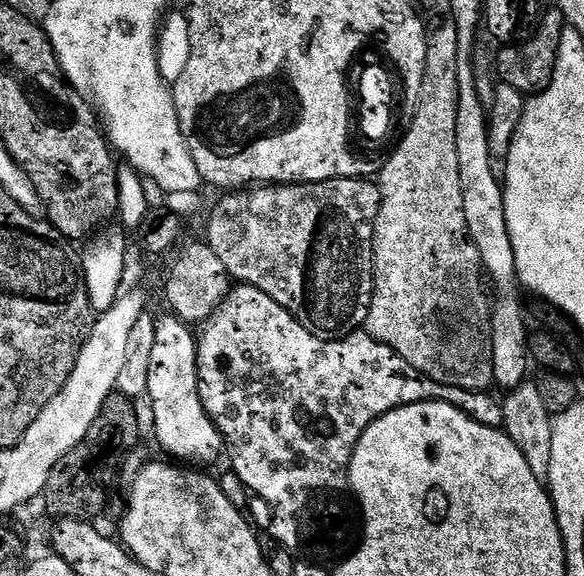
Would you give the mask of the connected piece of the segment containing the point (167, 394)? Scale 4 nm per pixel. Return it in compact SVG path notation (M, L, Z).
M173 316L157 319L148 373L148 401L154 413L154 434L159 444L171 454L171 459L182 464L214 462L224 454L222 434L209 418L198 391L198 354L195 331L187 323Z

